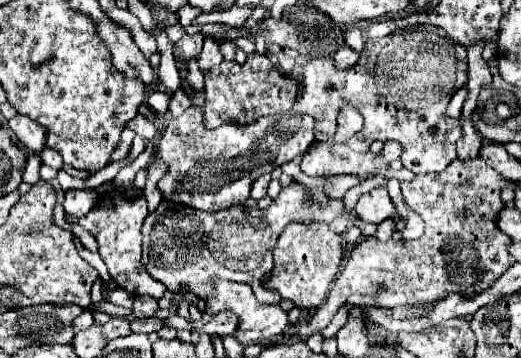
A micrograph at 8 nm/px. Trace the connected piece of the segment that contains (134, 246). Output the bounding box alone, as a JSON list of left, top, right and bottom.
[79,192,165,300]

